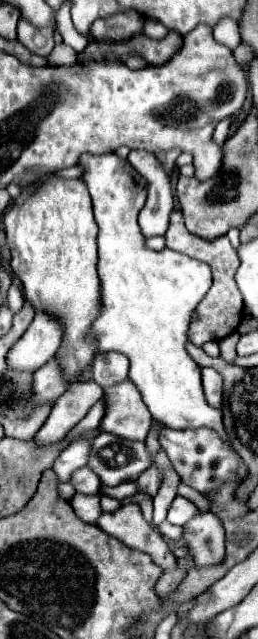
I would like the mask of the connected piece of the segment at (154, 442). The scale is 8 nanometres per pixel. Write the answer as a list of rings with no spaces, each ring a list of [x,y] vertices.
[[[156,423],[152,429],[150,429],[150,433],[148,433],[148,439],[146,439],[146,447],[148,447],[148,451],[150,451],[150,455],[154,457],[156,455],[156,451],[160,449],[160,443],[158,443],[158,431],[162,429],[164,425],[160,425],[160,423]]]

